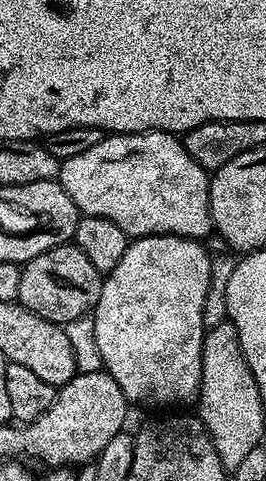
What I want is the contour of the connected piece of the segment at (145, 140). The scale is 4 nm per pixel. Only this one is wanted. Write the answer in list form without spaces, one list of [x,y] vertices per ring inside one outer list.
[[[147,130],[141,134],[110,134],[104,136],[100,140],[100,144],[95,144],[93,148],[88,148],[77,156],[61,159],[56,180],[62,185],[64,192],[68,192],[68,196],[72,196],[76,208],[85,217],[100,216],[104,220],[112,220],[112,224],[116,224],[116,228],[125,232],[127,239],[147,238],[153,234],[175,234],[181,238],[206,240],[206,237],[212,234],[214,230],[214,217],[210,211],[210,179],[211,175],[208,171],[187,152],[186,143],[181,137],[167,134],[165,130]]]

